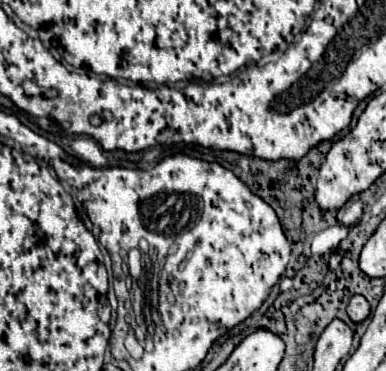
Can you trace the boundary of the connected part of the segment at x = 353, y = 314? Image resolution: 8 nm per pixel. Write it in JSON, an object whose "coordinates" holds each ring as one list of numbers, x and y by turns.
{"coordinates":[[355,294,351,300,349,300,349,306,347,306,347,314,353,322,363,322,367,316,369,316,369,302,365,300,365,296,359,296]]}

